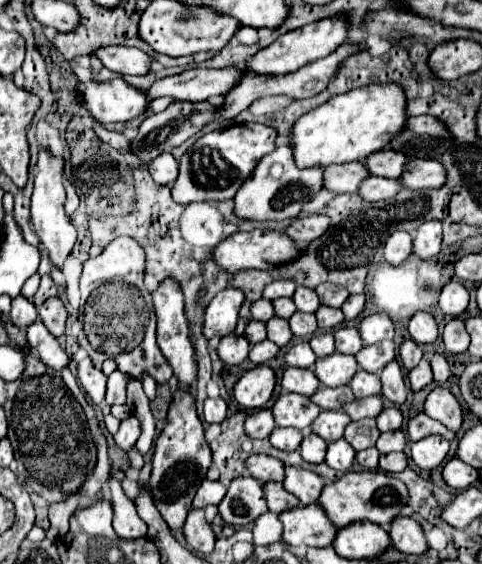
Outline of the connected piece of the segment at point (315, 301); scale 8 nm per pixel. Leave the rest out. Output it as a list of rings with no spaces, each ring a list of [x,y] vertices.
[[[297,287],[295,295],[293,295],[293,301],[295,301],[299,311],[309,311],[309,313],[315,313],[315,309],[321,305],[315,291],[307,289],[307,287]]]

